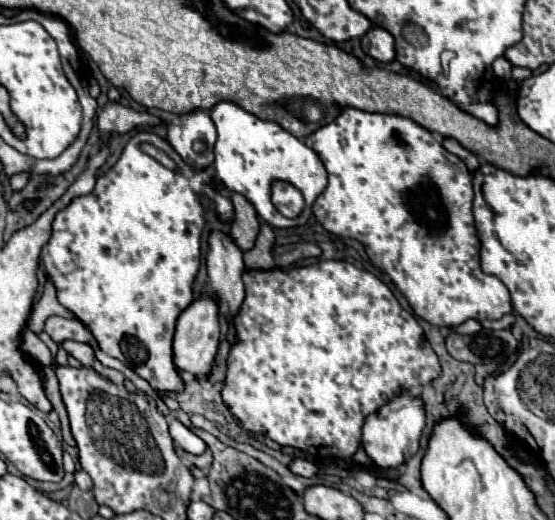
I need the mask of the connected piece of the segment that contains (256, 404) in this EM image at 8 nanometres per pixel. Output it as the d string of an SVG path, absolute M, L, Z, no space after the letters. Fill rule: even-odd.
M319 261L307 267L287 267L287 269L269 269L269 271L251 271L247 269L243 273L245 283L245 299L243 307L235 317L235 343L231 345L229 357L227 357L227 375L225 385L221 389L221 397L231 411L231 415L241 423L241 427L249 433L263 433L265 437L273 439L281 447L295 447L305 451L305 447L315 447L321 455L331 455L339 459L351 459L353 453L359 447L359 433L365 423L365 417L371 413L377 413L383 403L391 401L395 395L401 395L409 387L415 385L427 385L433 379L441 375L441 363L427 343L423 329L415 321L415 317L405 311L399 301L393 297L393 293L383 285L375 275L369 271L361 271L345 261Z

